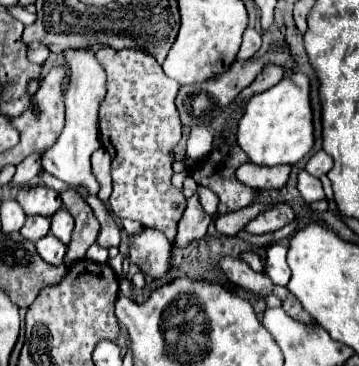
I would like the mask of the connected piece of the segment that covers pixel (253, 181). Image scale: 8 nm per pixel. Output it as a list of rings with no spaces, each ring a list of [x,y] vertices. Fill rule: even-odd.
[[[244,163],[236,177],[252,187],[252,189],[280,189],[286,185],[292,165],[276,165],[276,167],[260,167],[256,163]]]

